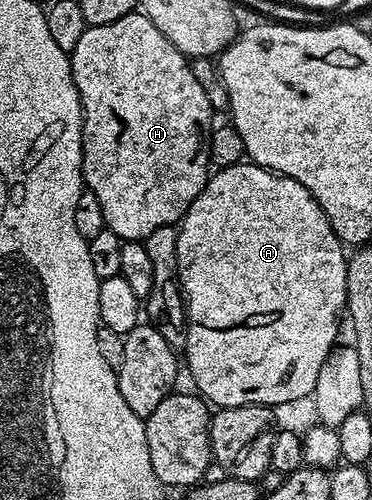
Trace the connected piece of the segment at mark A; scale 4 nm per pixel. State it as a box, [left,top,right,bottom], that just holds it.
[177,160,348,408]

